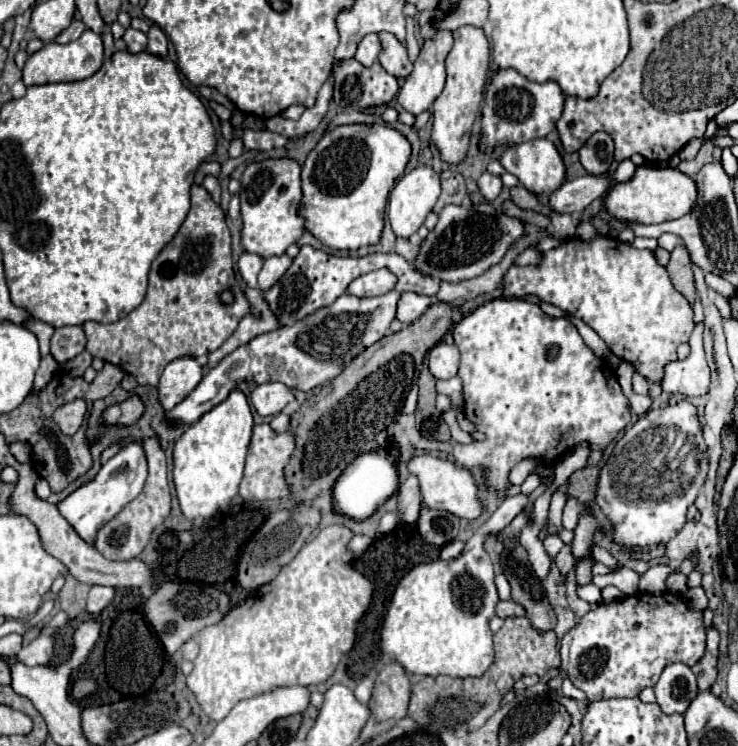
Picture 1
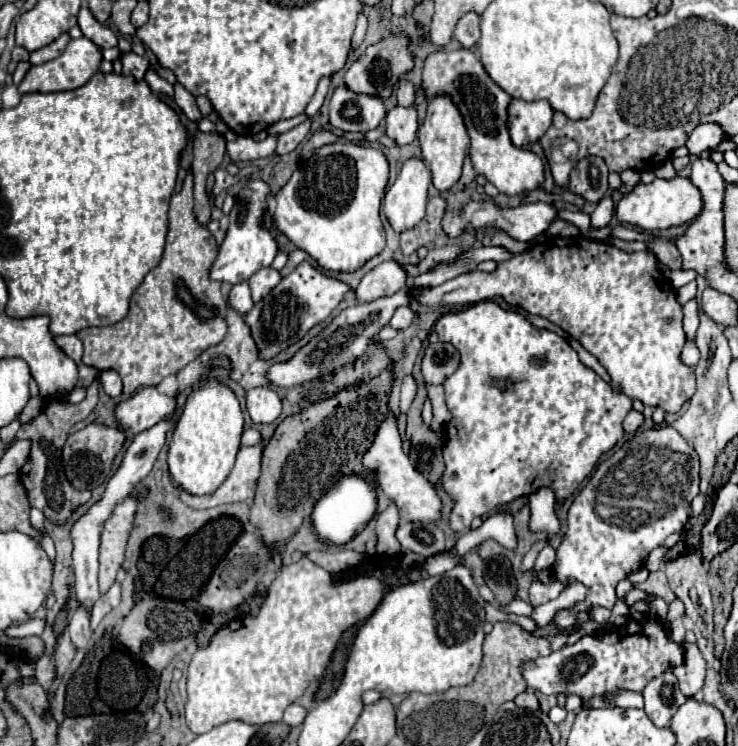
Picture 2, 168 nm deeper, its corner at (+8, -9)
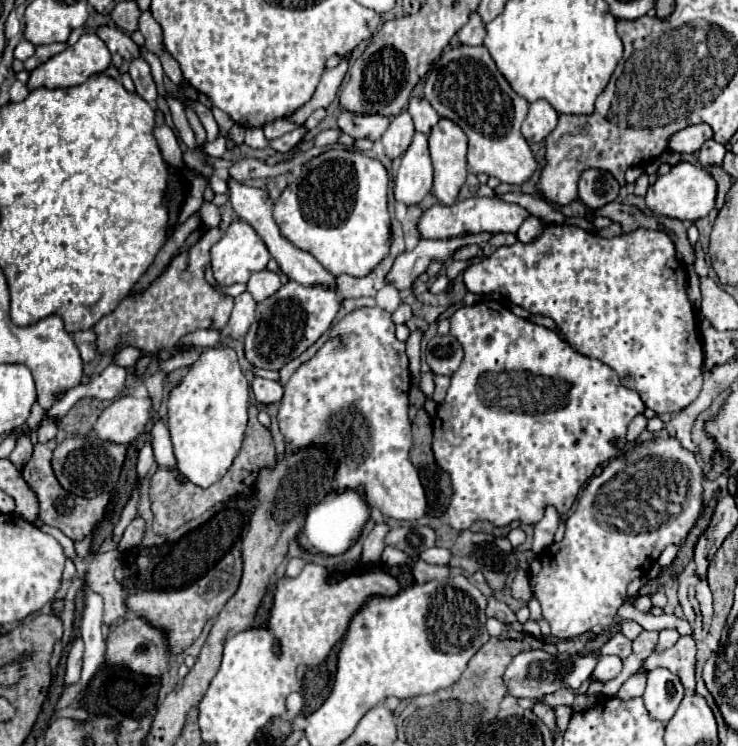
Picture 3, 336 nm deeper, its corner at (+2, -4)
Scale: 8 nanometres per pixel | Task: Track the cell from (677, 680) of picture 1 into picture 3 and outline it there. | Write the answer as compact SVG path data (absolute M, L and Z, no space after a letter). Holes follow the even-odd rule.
M663 667L647 673L647 687L643 693L643 701L653 719L667 723L677 711L681 699L683 699L683 685L677 675L673 675L669 669Z

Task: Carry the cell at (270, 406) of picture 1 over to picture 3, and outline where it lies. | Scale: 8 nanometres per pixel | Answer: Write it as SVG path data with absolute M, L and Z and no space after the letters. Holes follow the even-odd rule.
M255 377L251 387L253 387L255 399L259 403L279 403L281 397L283 397L283 385L275 383L275 381L267 381L267 379Z

